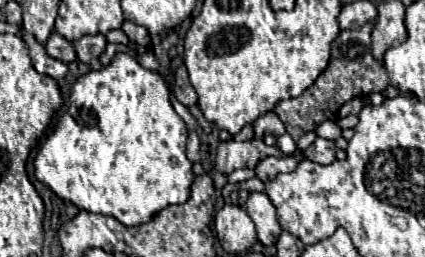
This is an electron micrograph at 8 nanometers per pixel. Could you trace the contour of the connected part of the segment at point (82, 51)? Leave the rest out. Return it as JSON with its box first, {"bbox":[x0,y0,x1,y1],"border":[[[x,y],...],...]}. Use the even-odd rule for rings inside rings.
{"bbox":[74,35,106,63],"border":[[[84,35],[82,39],[76,39],[74,43],[74,49],[76,49],[76,55],[82,63],[88,63],[92,59],[96,59],[104,47],[106,47],[106,37],[104,35]]]}

